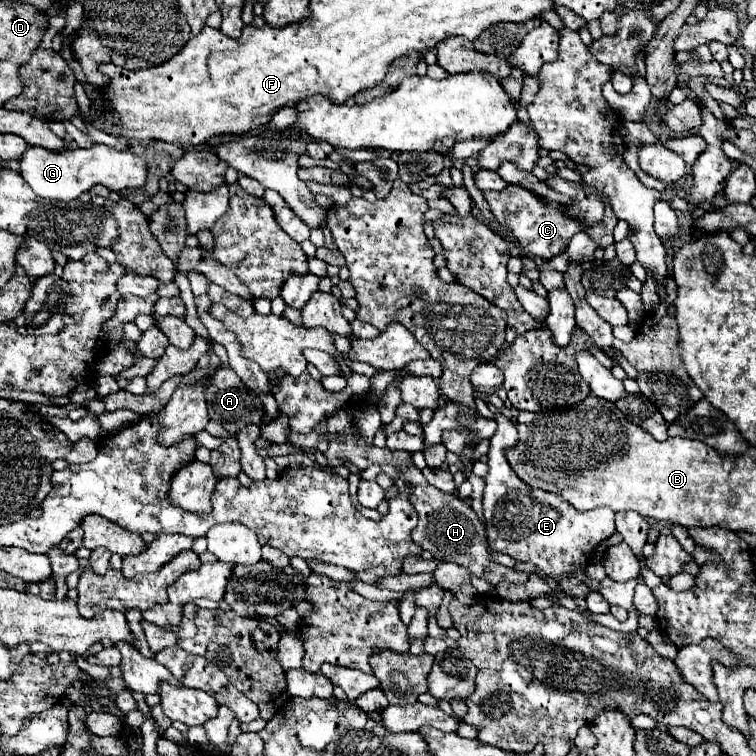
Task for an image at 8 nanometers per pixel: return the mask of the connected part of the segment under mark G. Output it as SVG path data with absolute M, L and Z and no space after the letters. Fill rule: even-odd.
M93 145L91 149L69 149L61 153L53 153L43 147L29 147L19 159L19 175L39 197L53 201L75 201L97 183L111 191L141 187L145 183L145 169L147 163L143 159L129 151L121 153L107 145Z

